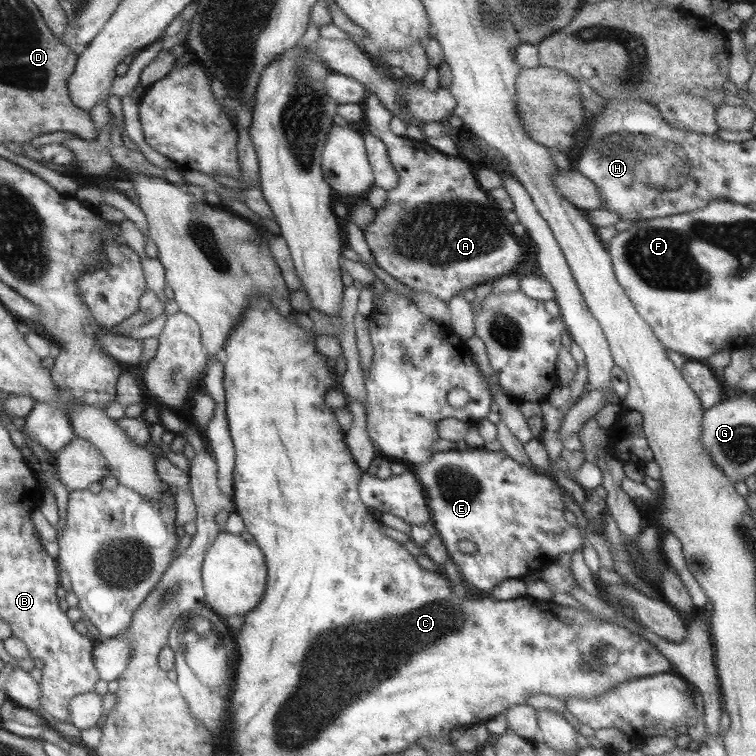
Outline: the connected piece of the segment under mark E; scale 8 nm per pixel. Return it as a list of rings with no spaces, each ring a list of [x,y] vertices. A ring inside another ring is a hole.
[[[468,447],[461,452],[456,449],[434,452],[424,464],[412,467],[411,471],[426,495],[430,521],[443,542],[448,558],[455,564],[467,585],[490,591],[503,580],[520,579],[548,568],[552,563],[556,563],[559,554],[572,553],[582,543],[575,522],[563,517],[565,508],[562,492],[556,481],[534,472],[527,466],[517,464],[503,450],[492,452],[483,447]],[[459,540],[471,540],[476,550],[473,553],[459,551]]]

